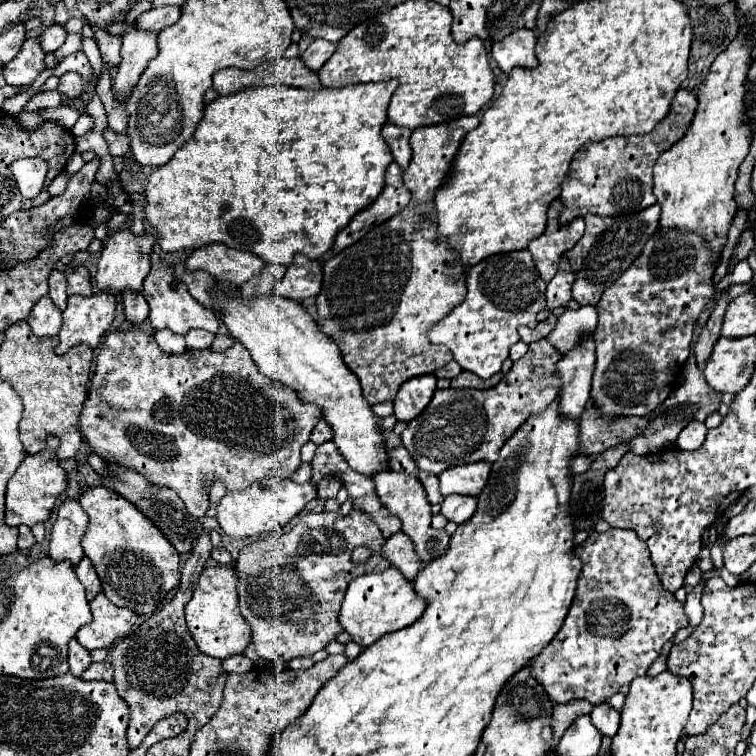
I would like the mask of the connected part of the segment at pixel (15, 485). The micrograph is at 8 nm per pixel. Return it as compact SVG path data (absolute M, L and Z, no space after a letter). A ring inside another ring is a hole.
M52 435L48 437L48 447L40 453L34 455L26 455L24 461L20 463L18 471L10 477L8 481L8 489L6 489L6 525L36 525L40 521L46 521L58 495L64 493L66 489L66 471L60 467L58 457L56 457L56 449L58 449L60 441Z

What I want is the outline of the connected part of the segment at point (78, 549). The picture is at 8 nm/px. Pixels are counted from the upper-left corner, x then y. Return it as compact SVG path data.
M66 499L58 507L58 517L50 533L50 555L54 561L70 559L72 565L78 565L84 557L82 537L86 533L88 515L76 499Z

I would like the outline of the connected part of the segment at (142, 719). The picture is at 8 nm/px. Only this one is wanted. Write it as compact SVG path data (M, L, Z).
M204 529L198 537L198 543L192 547L188 561L180 573L180 587L176 597L164 605L158 613L148 617L134 633L120 639L110 653L110 663L114 667L114 685L122 699L126 699L130 707L130 723L128 723L128 747L138 749L142 739L160 721L164 715L174 711L184 711L186 715L198 715L198 725L194 731L200 729L210 717L218 711L222 701L222 687L226 681L226 671L222 669L222 661L214 657L206 657L198 651L192 635L188 633L184 621L184 607L196 589L198 575L204 569L204 561L210 557L212 543L210 531Z

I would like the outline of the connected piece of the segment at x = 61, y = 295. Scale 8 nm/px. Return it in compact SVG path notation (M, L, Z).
M52 271L50 273L50 291L48 291L48 297L52 299L52 303L60 309L60 311L64 311L66 309L66 299L68 299L68 295L66 295L66 277L64 277L64 273L62 271Z

